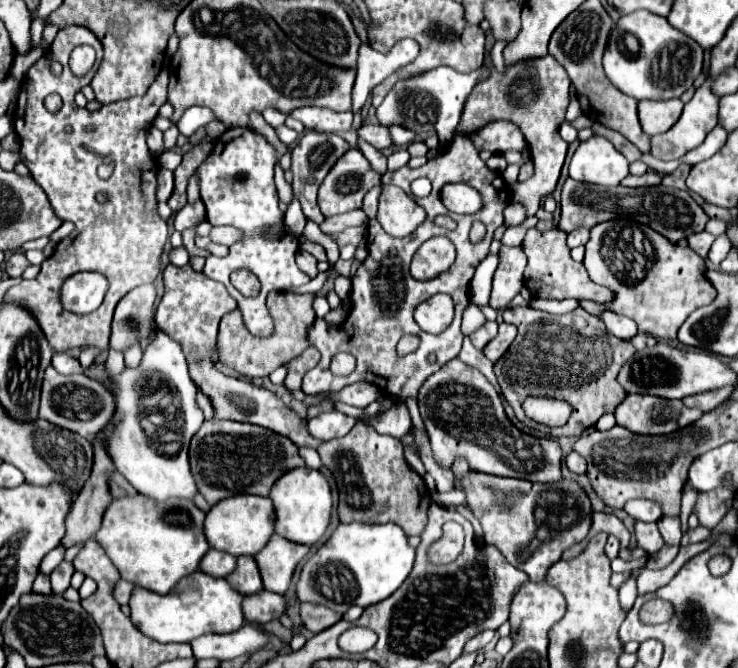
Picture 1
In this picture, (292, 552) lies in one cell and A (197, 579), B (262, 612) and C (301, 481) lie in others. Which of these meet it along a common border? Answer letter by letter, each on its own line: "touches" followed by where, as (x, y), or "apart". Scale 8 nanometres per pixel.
A: apart
B: touches (273, 591)
C: touches (292, 541)

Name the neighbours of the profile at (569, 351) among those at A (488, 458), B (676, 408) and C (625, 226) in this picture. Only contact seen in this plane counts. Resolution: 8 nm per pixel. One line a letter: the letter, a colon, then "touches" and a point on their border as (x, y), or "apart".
A: touches (550, 435)
B: touches (620, 402)
C: touches (587, 311)

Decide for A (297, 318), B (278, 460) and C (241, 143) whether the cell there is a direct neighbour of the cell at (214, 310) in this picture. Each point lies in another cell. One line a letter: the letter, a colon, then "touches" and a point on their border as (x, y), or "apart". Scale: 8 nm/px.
A: touches (219, 323)
B: touches (261, 426)
C: touches (223, 286)

